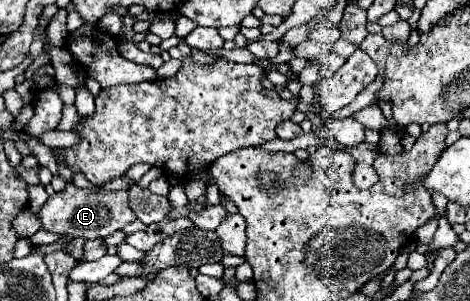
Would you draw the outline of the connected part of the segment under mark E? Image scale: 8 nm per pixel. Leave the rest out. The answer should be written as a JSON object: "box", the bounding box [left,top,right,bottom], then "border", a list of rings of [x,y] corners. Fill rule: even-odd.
{"box":[38,183,136,239],"border":[[[68,183],[64,191],[54,193],[38,211],[42,231],[62,235],[66,239],[94,239],[108,237],[114,231],[136,221],[136,213],[128,205],[128,191],[92,191],[78,189],[74,183]]]}

